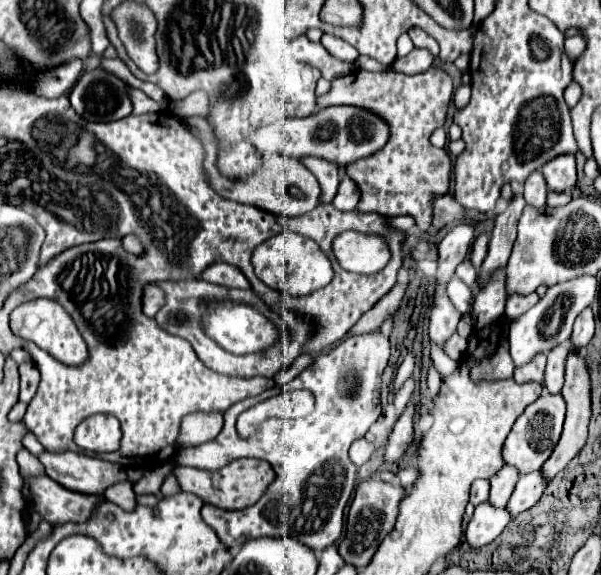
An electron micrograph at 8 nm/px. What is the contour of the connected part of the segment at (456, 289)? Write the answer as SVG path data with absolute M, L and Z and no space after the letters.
M458 277L450 279L448 297L462 315L466 315L470 311L470 307L472 307L472 289L468 285L464 285Z

